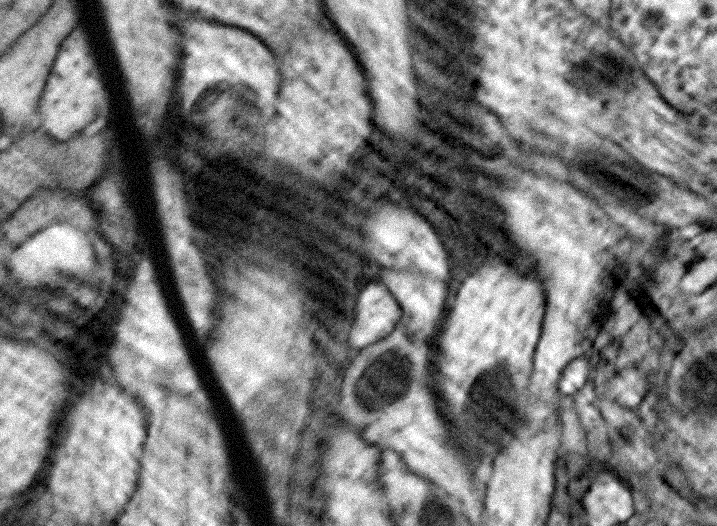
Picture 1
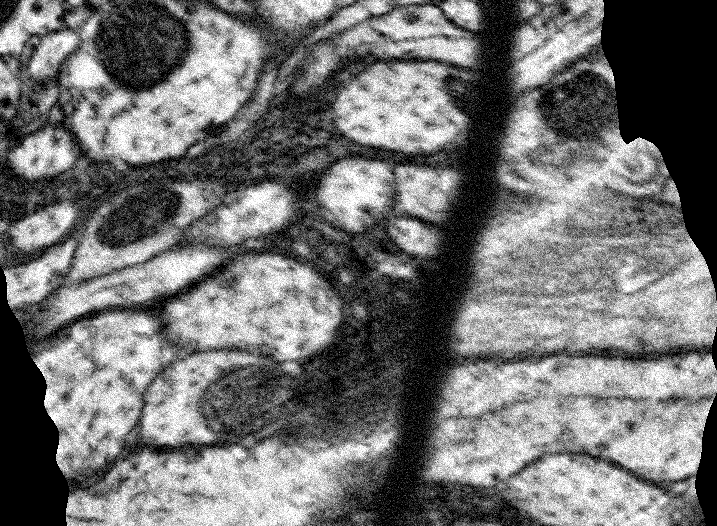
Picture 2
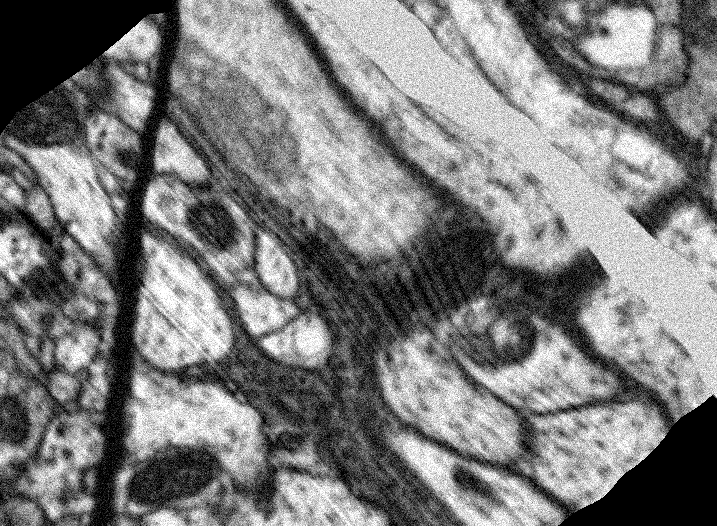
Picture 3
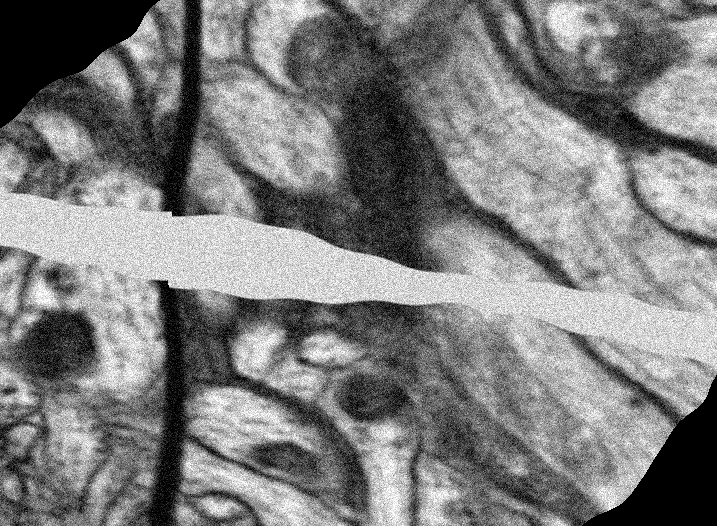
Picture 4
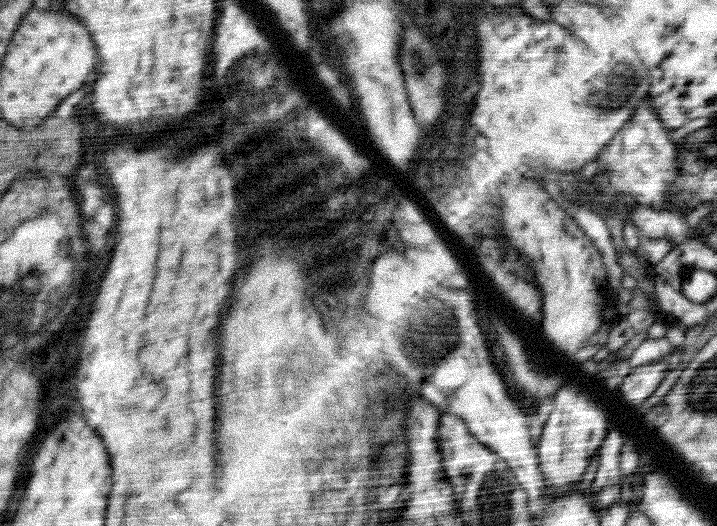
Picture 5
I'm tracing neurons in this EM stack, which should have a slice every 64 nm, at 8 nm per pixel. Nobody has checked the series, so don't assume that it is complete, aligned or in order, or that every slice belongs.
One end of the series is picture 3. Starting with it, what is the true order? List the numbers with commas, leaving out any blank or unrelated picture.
3, 1, 5, 4, 2

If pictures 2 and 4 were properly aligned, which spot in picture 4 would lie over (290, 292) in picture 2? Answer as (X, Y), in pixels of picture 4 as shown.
(295, 169)

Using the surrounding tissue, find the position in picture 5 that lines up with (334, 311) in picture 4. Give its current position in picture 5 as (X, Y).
(363, 251)

